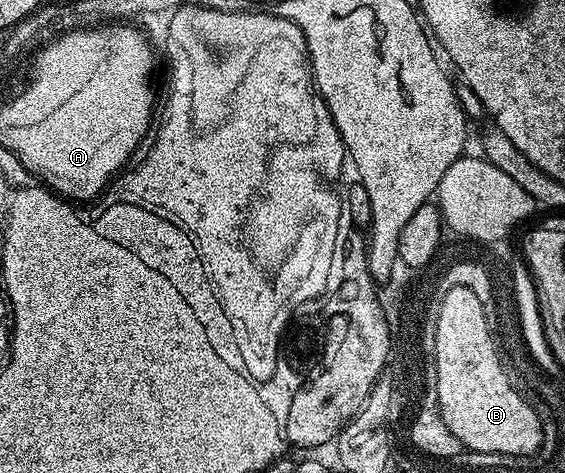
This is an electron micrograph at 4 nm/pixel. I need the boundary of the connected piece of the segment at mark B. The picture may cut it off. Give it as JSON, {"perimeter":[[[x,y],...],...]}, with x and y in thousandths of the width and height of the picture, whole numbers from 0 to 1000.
{"perimeter":[[[811,605],[789,622],[775,655],[768,738],[779,875],[830,956],[912,964],[949,960],[963,930],[952,875],[917,841],[913,814],[896,799],[862,696],[853,641],[839,613]]]}

